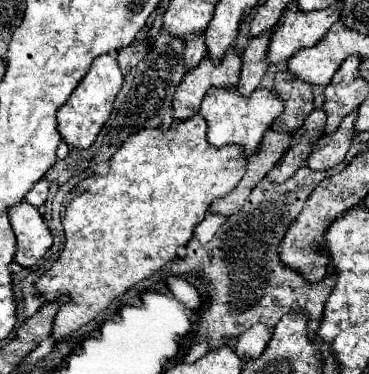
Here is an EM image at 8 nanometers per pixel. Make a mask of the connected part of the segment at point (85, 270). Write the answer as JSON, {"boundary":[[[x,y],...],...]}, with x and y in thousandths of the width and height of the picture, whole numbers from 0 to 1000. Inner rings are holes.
{"boundary":[[[542,302],[455,345],[412,340],[352,361],[298,425],[293,468],[249,468],[217,484],[211,500],[179,521],[168,564],[168,602],[179,623],[173,671],[163,693],[98,751],[98,773],[125,794],[125,805],[152,805],[168,789],[184,794],[157,832],[141,901],[163,912],[195,896],[276,837],[314,794],[336,789],[358,762],[390,751],[455,698],[477,693],[482,666],[520,639],[526,607],[553,586],[569,543],[623,516],[661,473],[661,457],[667,420],[650,393],[575,393],[564,382],[558,329]]]}

